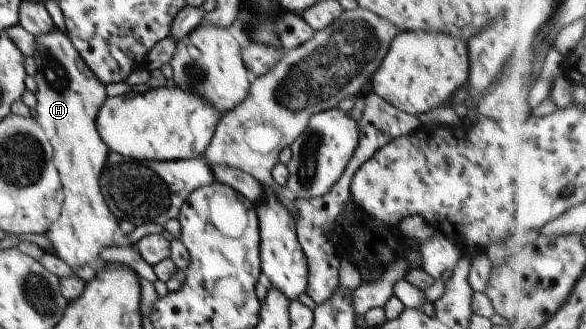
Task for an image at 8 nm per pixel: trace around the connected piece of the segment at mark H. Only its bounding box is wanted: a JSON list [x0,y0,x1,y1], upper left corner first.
[31,27,133,268]

